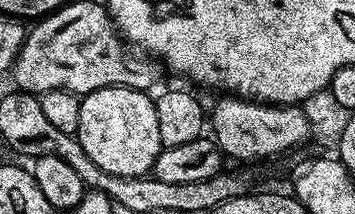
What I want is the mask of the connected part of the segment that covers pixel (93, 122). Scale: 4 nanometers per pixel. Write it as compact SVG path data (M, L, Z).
M105 87L99 91L93 91L91 95L81 96L82 104L80 105L80 125L78 126L78 134L76 136L78 143L84 149L84 153L88 153L88 157L92 157L92 161L102 171L106 171L109 175L119 175L125 179L137 179L146 177L151 174L153 163L156 161L159 154L163 150L162 142L160 141L160 125L156 121L156 109L154 108L154 99L147 92L133 91L127 87Z

